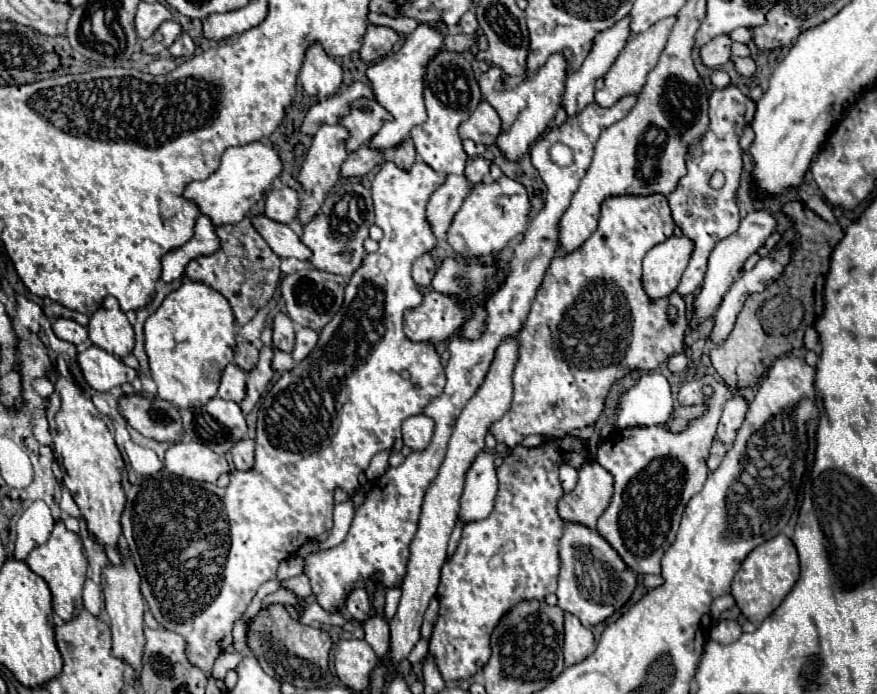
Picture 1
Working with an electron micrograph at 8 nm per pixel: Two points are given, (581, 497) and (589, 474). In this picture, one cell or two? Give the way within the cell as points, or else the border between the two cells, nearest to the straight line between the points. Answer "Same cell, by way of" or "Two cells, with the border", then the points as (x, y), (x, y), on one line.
Same cell, by way of (583, 496)

